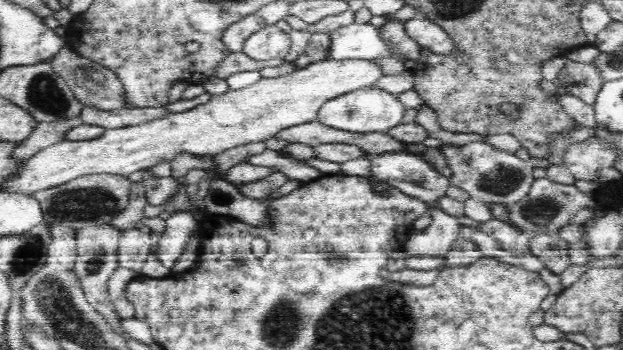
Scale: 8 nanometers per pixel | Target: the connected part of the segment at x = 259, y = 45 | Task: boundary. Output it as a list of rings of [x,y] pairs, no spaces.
[[[275,23],[249,36],[243,46],[243,52],[257,60],[271,60],[277,57],[284,59],[291,54],[291,48],[293,40],[289,32],[285,32]]]

